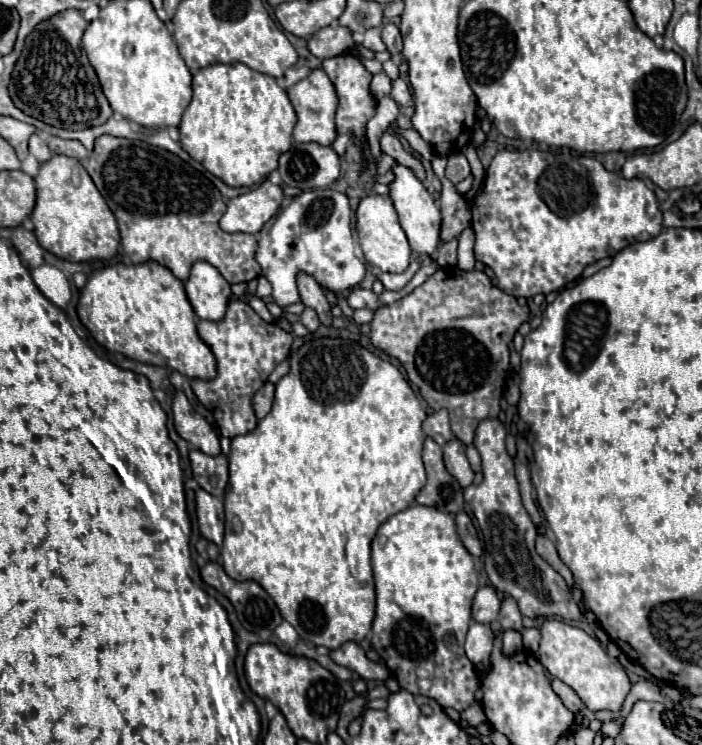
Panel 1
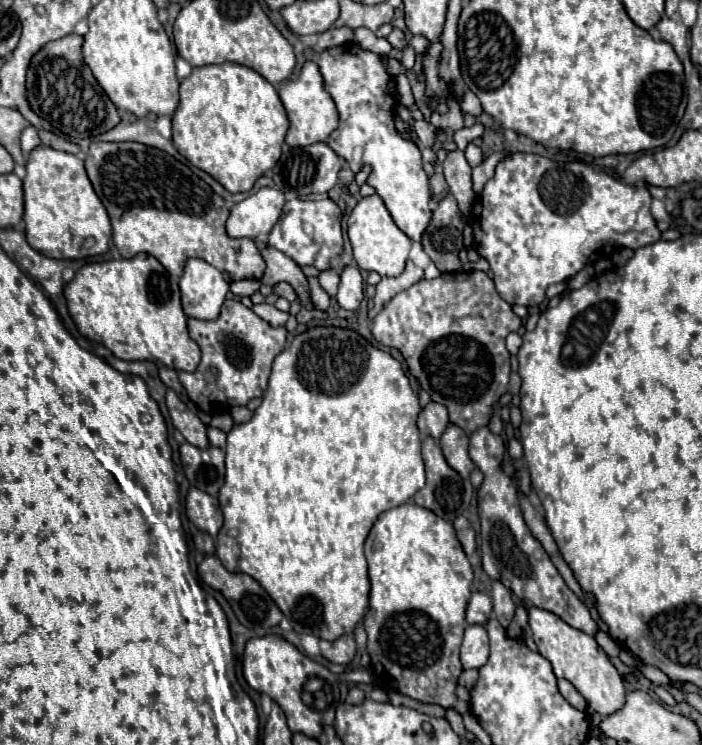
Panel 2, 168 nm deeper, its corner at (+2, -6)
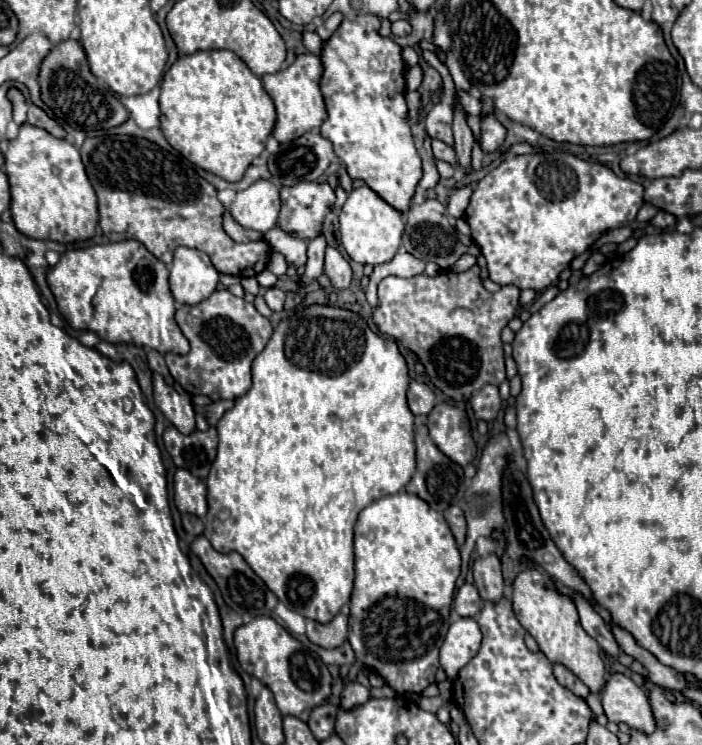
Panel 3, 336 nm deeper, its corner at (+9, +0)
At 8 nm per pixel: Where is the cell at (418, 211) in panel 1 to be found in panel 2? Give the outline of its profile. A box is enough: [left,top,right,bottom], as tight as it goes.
[318,43,432,241]

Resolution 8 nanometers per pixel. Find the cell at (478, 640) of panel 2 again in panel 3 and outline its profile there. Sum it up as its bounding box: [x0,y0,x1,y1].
[441,617,481,681]

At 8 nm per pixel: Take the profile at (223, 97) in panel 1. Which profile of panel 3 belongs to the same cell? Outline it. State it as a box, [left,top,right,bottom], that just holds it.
[159,49,275,181]

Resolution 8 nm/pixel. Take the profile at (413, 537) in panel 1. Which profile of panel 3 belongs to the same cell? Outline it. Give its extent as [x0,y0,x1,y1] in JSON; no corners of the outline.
[349,491,461,693]

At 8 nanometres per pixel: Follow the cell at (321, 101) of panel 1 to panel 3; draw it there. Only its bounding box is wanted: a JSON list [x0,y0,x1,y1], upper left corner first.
[263,53,327,143]

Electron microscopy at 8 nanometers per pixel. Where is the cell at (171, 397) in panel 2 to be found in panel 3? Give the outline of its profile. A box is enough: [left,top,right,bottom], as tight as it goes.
[153,373,195,435]

